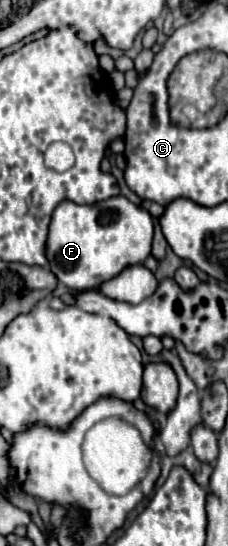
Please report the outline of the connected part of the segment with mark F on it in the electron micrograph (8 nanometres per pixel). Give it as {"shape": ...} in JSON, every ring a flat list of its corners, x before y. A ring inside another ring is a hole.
{"shape":[[114,196,104,202,96,202,90,206,76,204,72,200,64,200,58,204,58,208,52,214,50,222,50,234,48,234,48,270,58,276,58,282,74,288,74,290,92,290,104,284,106,280,116,278,122,270,128,266,142,264,150,256,152,246,152,234,154,234,154,220,148,210,132,204,124,196]]}

